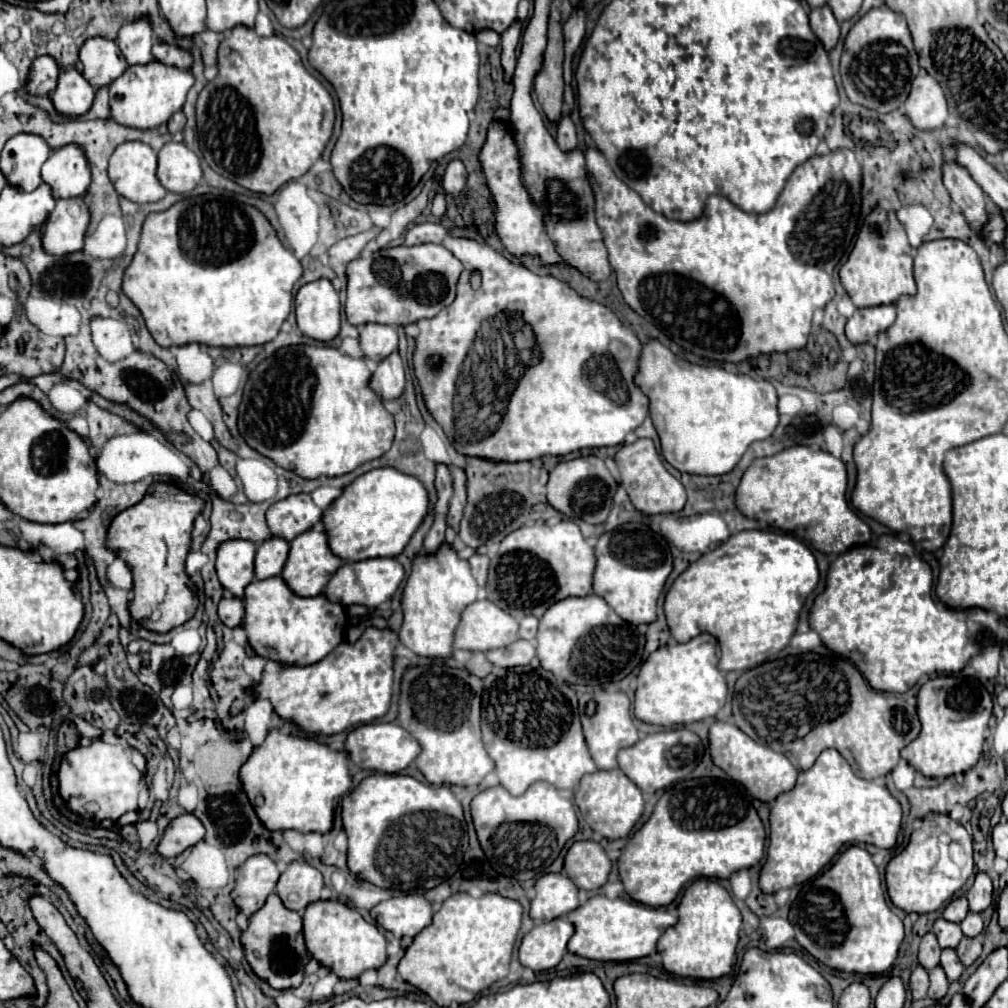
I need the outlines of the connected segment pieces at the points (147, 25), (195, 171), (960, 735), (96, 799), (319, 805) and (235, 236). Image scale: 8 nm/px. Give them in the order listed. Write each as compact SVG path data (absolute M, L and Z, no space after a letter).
M141 16L135 22L121 26L117 34L117 44L127 60L127 64L147 64L151 60L153 46L153 24L149 16Z
M167 142L159 150L157 178L169 192L191 192L203 178L201 162L183 142Z
M937 676L921 686L917 696L917 712L921 720L921 734L903 748L903 758L923 776L949 778L967 772L983 754L985 730L993 712L989 692L977 684L975 678Z
M101 738L93 740L91 746L75 748L67 752L59 768L59 794L63 800L79 798L83 802L93 802L99 806L94 819L117 821L125 812L137 810L139 790L147 774L147 760L129 744L107 744Z
M271 730L261 746L253 750L249 760L241 768L243 788L251 802L255 802L257 794L265 798L263 806L255 806L257 816L267 824L269 830L297 830L297 832L329 832L333 826L335 804L341 796L345 796L351 788L351 772L349 772L349 754L345 750L331 750L327 744L317 742L315 738L303 738L293 734L283 734L281 730Z
M191 196L165 212L149 214L143 222L137 254L123 278L123 292L141 310L145 324L161 346L189 342L207 346L257 346L271 342L293 308L293 286L303 276L303 266L287 250L271 222L249 204L225 196Z

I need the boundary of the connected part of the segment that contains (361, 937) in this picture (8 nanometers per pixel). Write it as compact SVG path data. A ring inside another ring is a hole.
M317 900L309 904L303 914L303 932L311 956L341 978L359 978L361 972L381 968L387 962L387 938L341 900Z

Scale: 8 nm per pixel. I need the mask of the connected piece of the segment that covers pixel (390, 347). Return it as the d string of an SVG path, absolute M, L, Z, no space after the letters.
M365 324L361 328L361 350L365 358L373 362L385 360L391 352L397 350L399 344L399 334L393 326L383 326L383 324Z

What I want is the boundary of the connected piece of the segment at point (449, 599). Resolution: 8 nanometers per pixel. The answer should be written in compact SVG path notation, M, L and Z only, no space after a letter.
M443 544L435 556L417 556L401 600L405 616L399 630L401 644L425 658L449 658L453 654L453 638L461 620L461 612L477 600L477 592L479 586L471 574L469 562L461 560L451 546Z

